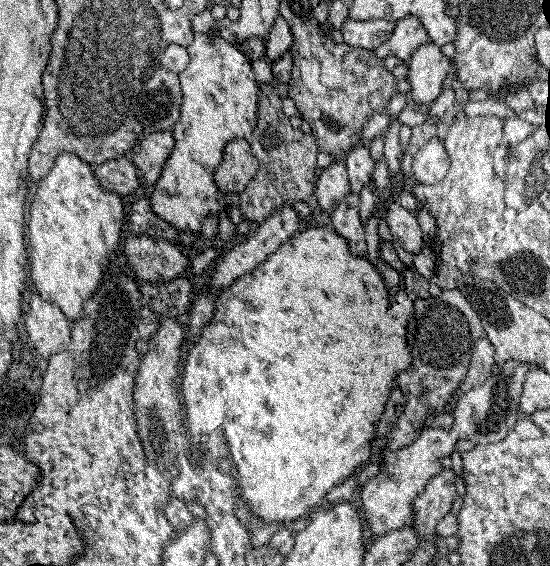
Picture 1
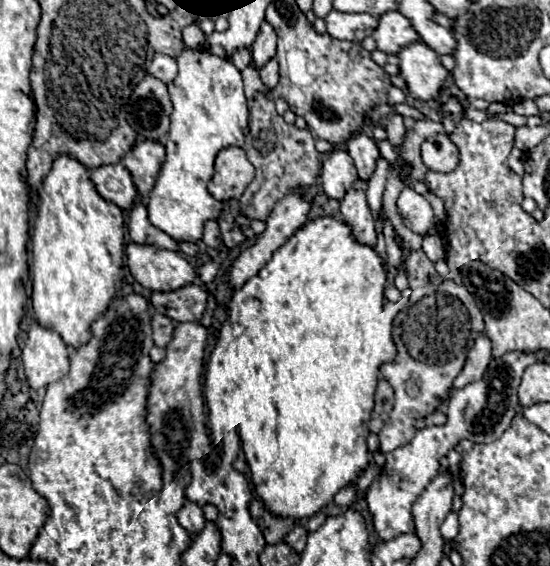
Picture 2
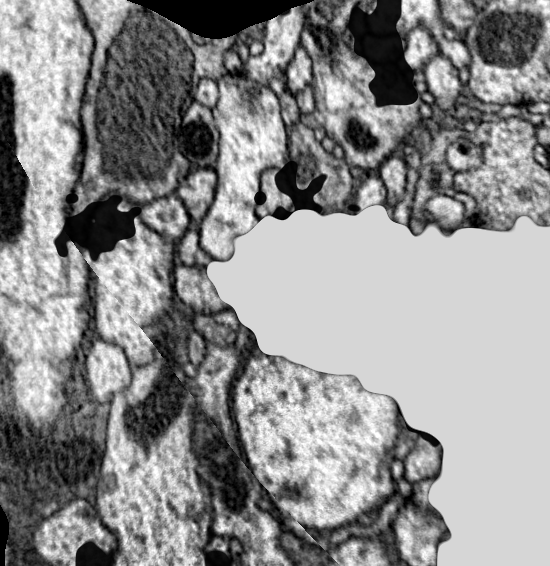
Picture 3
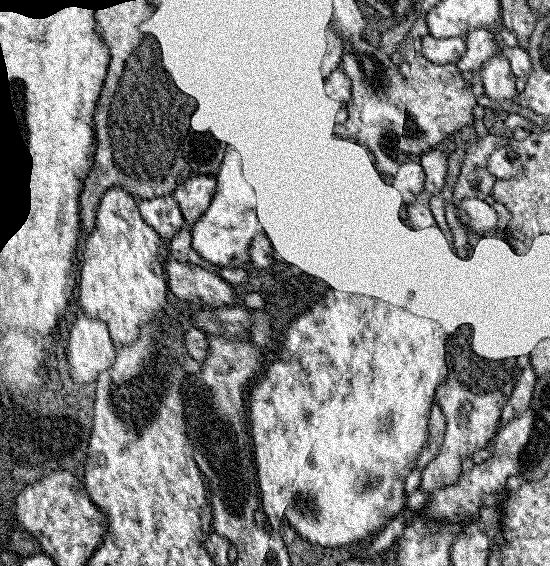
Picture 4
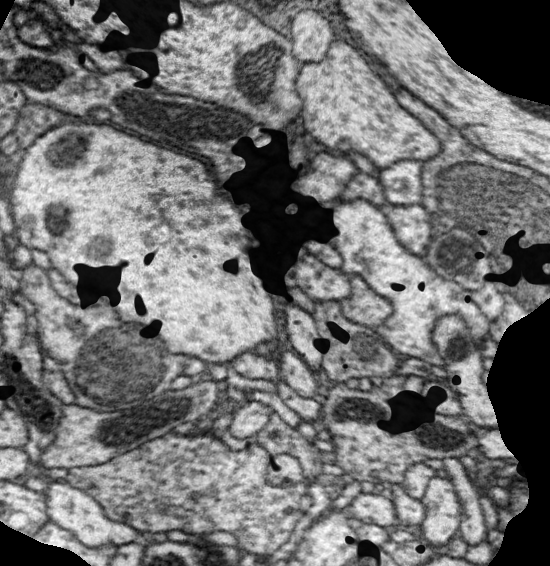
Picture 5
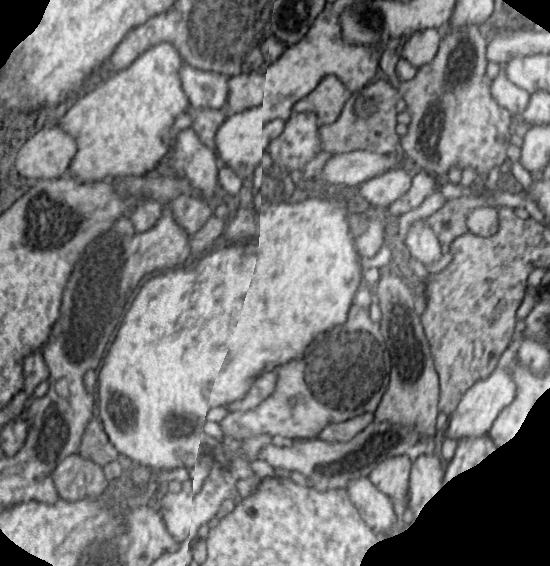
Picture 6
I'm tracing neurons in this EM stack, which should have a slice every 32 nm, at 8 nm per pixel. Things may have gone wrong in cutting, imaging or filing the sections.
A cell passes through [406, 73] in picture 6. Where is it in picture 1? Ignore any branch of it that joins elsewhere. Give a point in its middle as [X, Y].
[282, 70]

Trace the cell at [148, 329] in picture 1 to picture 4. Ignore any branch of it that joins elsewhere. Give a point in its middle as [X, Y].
[196, 343]

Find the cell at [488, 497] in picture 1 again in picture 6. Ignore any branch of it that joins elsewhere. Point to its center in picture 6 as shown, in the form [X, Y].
[293, 551]

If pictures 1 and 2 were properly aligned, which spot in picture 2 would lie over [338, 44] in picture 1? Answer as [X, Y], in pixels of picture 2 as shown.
[321, 36]

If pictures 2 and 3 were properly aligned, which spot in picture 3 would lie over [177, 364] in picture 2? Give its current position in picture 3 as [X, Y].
[208, 385]

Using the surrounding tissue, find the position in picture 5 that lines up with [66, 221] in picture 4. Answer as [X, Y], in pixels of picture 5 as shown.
[414, 83]

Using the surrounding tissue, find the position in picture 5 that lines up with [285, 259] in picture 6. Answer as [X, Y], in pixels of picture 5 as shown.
[208, 279]

